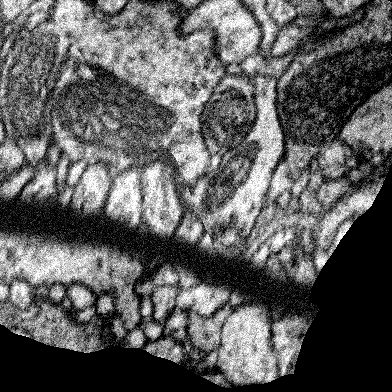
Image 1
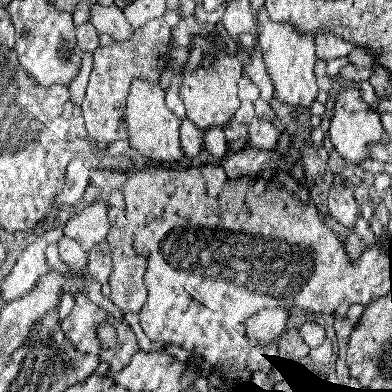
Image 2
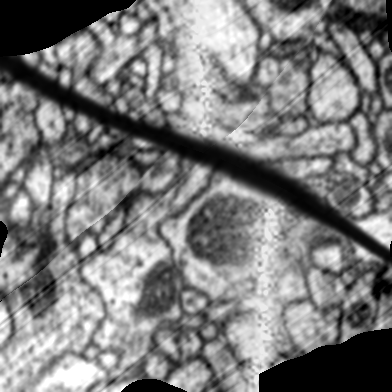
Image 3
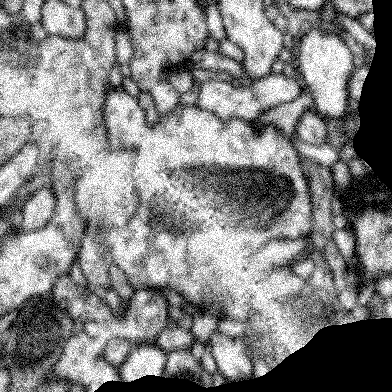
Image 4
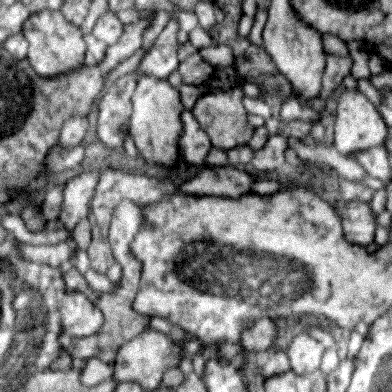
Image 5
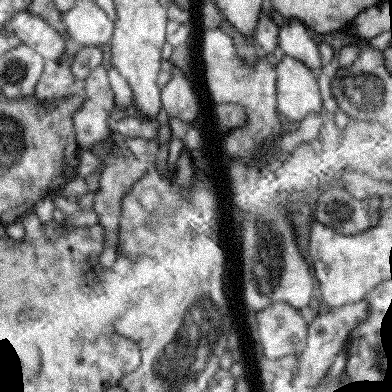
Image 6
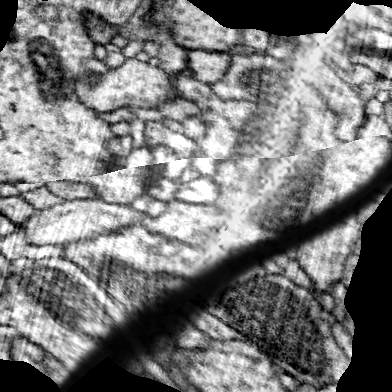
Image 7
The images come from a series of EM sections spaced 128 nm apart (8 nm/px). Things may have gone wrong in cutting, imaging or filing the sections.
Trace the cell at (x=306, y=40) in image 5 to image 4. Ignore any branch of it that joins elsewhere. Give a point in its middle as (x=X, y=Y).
(x=245, y=20)

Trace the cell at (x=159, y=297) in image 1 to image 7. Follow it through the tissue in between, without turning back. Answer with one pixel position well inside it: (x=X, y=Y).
(x=17, y=208)

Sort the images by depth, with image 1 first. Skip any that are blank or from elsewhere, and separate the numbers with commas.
1, 7, 4, 2, 5, 3, 6

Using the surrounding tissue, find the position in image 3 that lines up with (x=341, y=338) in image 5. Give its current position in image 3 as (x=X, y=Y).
(x=359, y=276)

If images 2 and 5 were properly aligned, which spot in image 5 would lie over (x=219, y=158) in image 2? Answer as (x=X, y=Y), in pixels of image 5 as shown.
(x=232, y=175)

